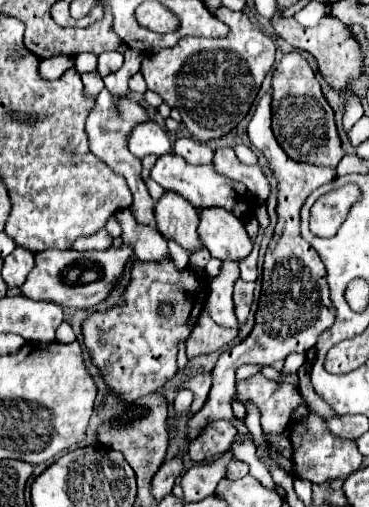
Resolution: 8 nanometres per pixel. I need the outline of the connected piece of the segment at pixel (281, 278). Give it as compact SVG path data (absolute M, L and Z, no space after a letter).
M265 94L257 110L249 122L249 140L251 144L263 152L263 156L269 162L269 168L273 170L273 176L277 180L277 226L275 234L269 242L265 262L263 262L263 280L261 280L261 296L259 306L255 312L255 326L249 332L249 336L235 346L229 346L217 360L213 368L213 388L209 394L209 400L205 406L187 422L187 440L193 440L207 422L213 420L227 420L231 422L238 433L243 437L232 445L235 457L240 458L249 465L249 474L259 480L263 486L274 490L276 483L273 481L268 467L256 456L256 448L252 439L247 435L248 429L243 422L236 420L231 410L231 400L235 394L235 370L243 364L259 364L259 366L273 366L275 362L285 360L293 352L307 352L315 346L321 332L325 332L335 322L335 310L329 300L329 286L327 286L327 270L321 262L315 248L305 242L299 234L299 210L305 204L307 196L319 188L321 184L327 184L335 178L333 168L325 166L313 166L307 162L291 160L285 150L279 146L279 142L273 136L271 130L271 94Z

